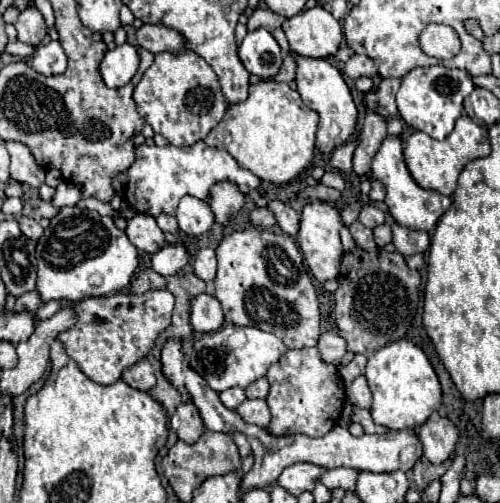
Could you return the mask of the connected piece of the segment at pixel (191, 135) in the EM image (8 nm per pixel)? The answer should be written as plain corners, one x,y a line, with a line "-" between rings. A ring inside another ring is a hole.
181,51
177,55
173,55
173,53
155,55
153,65
145,71
141,81
137,83
137,87
133,91
133,99
137,105
137,113
153,127
155,133
161,133
169,143
183,145
183,147
205,139
207,133
221,121
221,117
227,109
227,101
221,93
215,71
211,69
211,65
203,57
199,57
193,51

